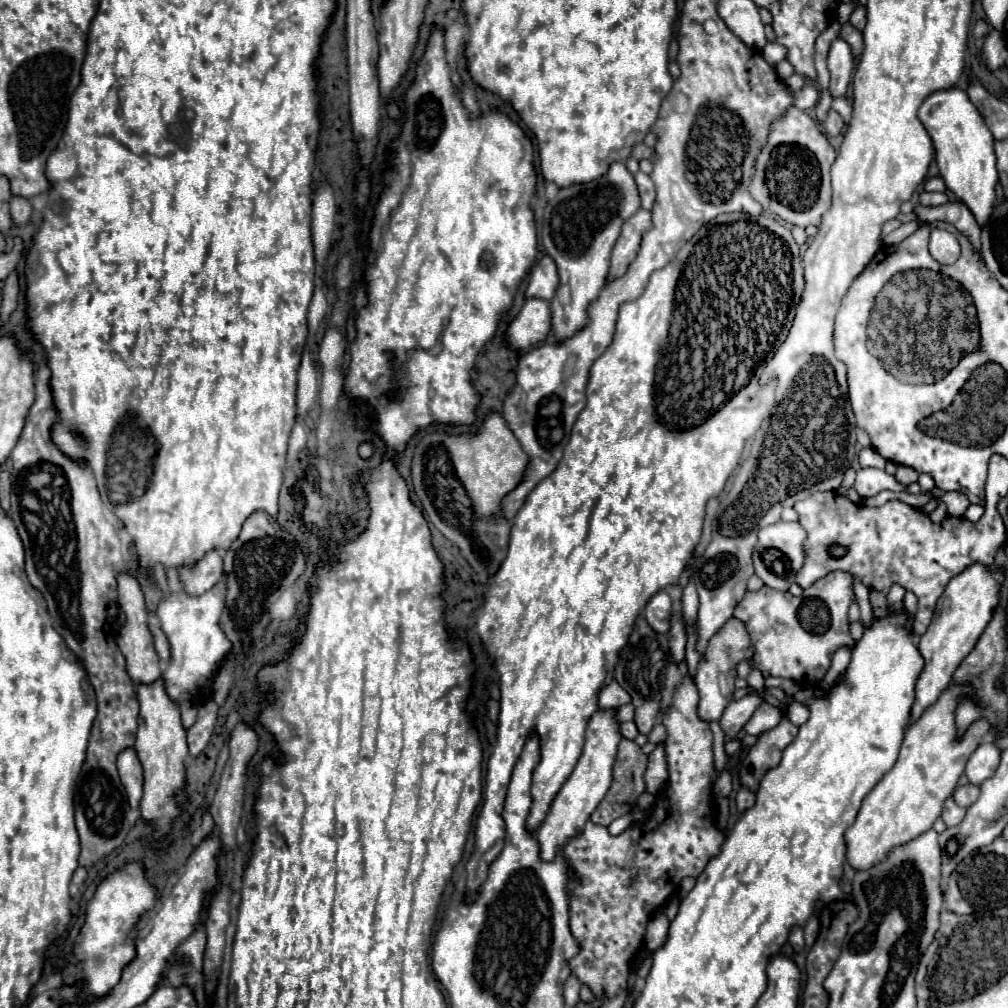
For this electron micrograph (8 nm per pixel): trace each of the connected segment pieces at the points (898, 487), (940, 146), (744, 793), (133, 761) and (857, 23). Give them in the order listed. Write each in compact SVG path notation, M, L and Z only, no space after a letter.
M860 468L856 472L856 484L854 490L862 498L870 498L878 494L880 490L894 490L894 492L906 492L906 486L900 484L894 476L886 474L884 470L878 468Z
M960 88L930 94L920 106L918 116L934 142L936 164L940 168L940 176L946 188L952 190L956 198L968 206L978 226L984 228L996 206L996 184L998 184L996 154L992 148L994 136L984 124L984 118L978 114L974 104L968 100L966 92Z
M740 788L738 796L736 796L736 806L738 806L738 812L746 812L748 808L752 808L752 804L756 802L756 794L746 790L746 788Z
M128 748L128 752L120 754L118 772L120 772L122 784L126 788L128 802L136 810L138 802L142 798L142 766L140 766L140 762L138 762L138 758L136 758L132 748Z
M856 6L854 8L854 12L852 12L852 16L850 16L850 24L856 28L856 30L864 30L864 26L866 26L866 8L864 6Z

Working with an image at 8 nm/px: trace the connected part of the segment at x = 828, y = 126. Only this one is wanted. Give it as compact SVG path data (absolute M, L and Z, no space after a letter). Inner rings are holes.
M830 110L822 126L824 126L824 132L828 136L836 136L836 134L840 134L844 130L844 120L842 120L842 116L836 110Z

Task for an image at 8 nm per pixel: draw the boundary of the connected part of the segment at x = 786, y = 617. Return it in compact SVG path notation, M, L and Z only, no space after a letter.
M830 572L798 598L790 592L772 592L768 586L758 592L746 592L744 600L734 608L734 618L746 626L752 644L752 662L760 668L762 676L790 678L806 688L814 688L824 680L832 652L856 646L848 624L848 608L856 602L852 582L854 578L848 572Z

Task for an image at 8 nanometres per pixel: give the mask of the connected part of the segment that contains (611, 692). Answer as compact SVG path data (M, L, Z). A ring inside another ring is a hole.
M614 680L598 696L598 708L600 710L616 710L628 702L630 702L628 692L624 692Z

